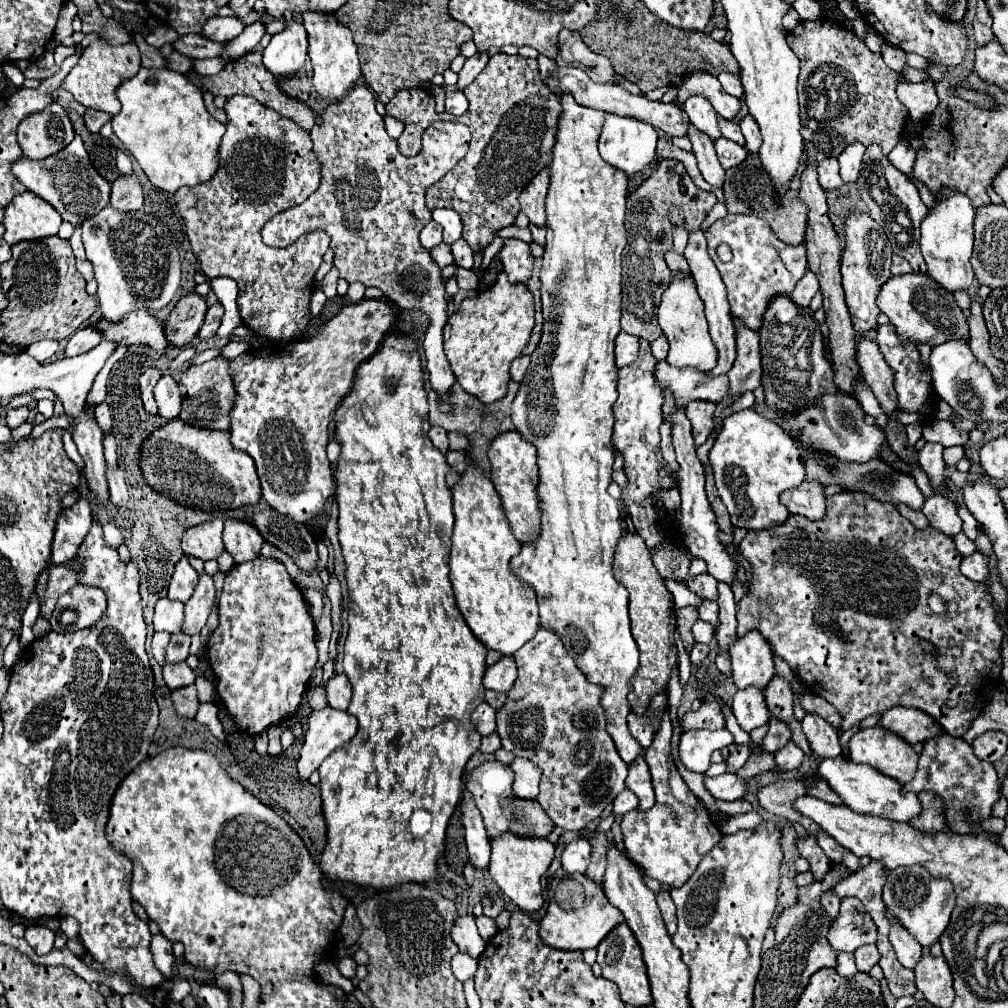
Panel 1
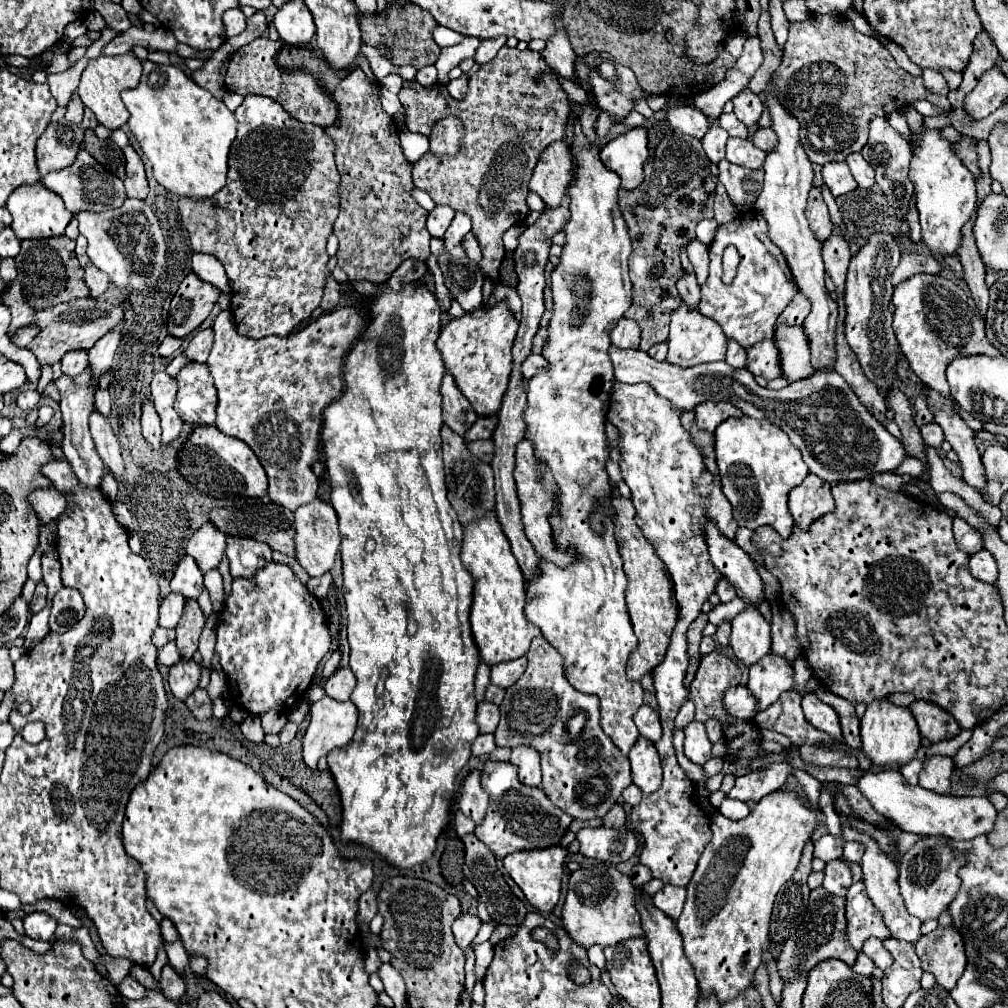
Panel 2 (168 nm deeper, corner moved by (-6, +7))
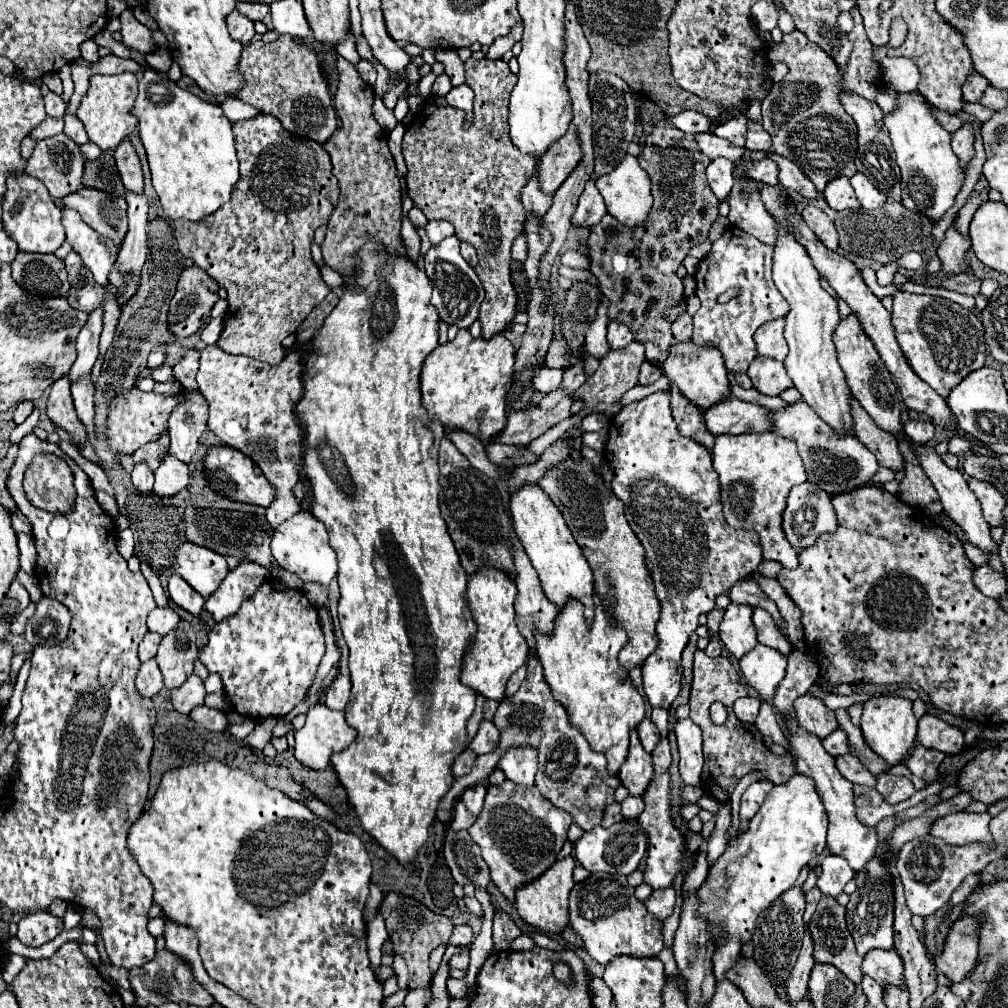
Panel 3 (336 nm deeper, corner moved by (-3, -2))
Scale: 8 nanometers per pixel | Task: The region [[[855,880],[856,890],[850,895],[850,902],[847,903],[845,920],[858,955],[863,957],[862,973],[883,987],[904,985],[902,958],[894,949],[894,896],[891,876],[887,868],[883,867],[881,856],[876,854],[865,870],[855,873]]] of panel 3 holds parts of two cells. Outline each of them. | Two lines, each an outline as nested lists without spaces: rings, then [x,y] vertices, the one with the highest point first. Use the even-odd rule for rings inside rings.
[[[875,855],[865,870],[855,873],[856,890],[850,895],[850,902],[846,906],[846,923],[852,935],[855,948],[860,957],[864,957],[869,950],[883,951],[894,949],[895,937],[893,929],[894,896],[890,872],[883,867],[881,856]]]
[[[895,949],[869,950],[863,957],[861,969],[863,975],[870,976],[880,986],[905,984],[902,958],[898,956]]]

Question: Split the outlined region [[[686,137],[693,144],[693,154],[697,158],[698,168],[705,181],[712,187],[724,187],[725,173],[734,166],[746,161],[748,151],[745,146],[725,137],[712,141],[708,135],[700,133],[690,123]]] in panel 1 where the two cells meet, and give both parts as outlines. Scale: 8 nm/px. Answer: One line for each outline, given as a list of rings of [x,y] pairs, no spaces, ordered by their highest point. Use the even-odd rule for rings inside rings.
[[[690,123],[687,126],[686,137],[693,144],[693,154],[697,158],[698,168],[705,181],[712,187],[724,187],[726,170],[721,166],[714,147],[714,141],[708,135],[700,133]]]
[[[720,137],[714,141],[714,147],[718,160],[726,171],[734,166],[742,165],[743,161],[746,161],[748,155],[747,148],[737,144],[737,142]]]

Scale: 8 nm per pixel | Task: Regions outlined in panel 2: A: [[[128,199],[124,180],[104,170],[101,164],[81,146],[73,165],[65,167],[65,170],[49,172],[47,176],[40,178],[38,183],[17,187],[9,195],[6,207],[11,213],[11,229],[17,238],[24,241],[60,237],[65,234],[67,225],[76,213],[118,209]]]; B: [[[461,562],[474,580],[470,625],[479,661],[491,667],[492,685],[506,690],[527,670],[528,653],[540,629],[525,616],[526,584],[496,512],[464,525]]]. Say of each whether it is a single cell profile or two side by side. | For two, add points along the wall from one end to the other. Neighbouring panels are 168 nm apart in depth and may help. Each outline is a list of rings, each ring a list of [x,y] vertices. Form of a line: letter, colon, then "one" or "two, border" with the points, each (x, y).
A: two, border (40, 181), (48, 190), (52, 190), (63, 201), (64, 206), (74, 215)
B: two, border (525, 656), (499, 662), (491, 667)

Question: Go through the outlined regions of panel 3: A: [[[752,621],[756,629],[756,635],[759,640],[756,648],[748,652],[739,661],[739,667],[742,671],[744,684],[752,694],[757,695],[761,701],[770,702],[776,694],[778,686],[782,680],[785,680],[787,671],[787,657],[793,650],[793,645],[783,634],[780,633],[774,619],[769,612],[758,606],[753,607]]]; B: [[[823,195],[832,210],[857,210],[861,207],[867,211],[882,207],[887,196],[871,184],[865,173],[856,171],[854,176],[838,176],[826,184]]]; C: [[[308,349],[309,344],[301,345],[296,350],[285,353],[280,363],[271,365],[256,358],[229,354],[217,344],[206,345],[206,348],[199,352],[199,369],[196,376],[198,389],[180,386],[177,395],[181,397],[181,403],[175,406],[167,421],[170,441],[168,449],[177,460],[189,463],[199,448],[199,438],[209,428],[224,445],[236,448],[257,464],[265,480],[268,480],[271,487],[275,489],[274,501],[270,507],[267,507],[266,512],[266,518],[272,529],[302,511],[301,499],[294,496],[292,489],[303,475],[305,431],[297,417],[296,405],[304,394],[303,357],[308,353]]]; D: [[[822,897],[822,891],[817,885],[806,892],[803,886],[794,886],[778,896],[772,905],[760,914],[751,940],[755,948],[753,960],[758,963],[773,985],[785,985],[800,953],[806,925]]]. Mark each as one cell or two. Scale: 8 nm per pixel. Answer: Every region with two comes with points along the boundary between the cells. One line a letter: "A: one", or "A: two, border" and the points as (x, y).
A: two, border (759, 644), (762, 643), (773, 647), (786, 657)
B: two, border (849, 177), (851, 188), (861, 206)
C: two, border (198, 389), (202, 392), (207, 402), (207, 427)
D: two, border (805, 892), (802, 914), (805, 925)

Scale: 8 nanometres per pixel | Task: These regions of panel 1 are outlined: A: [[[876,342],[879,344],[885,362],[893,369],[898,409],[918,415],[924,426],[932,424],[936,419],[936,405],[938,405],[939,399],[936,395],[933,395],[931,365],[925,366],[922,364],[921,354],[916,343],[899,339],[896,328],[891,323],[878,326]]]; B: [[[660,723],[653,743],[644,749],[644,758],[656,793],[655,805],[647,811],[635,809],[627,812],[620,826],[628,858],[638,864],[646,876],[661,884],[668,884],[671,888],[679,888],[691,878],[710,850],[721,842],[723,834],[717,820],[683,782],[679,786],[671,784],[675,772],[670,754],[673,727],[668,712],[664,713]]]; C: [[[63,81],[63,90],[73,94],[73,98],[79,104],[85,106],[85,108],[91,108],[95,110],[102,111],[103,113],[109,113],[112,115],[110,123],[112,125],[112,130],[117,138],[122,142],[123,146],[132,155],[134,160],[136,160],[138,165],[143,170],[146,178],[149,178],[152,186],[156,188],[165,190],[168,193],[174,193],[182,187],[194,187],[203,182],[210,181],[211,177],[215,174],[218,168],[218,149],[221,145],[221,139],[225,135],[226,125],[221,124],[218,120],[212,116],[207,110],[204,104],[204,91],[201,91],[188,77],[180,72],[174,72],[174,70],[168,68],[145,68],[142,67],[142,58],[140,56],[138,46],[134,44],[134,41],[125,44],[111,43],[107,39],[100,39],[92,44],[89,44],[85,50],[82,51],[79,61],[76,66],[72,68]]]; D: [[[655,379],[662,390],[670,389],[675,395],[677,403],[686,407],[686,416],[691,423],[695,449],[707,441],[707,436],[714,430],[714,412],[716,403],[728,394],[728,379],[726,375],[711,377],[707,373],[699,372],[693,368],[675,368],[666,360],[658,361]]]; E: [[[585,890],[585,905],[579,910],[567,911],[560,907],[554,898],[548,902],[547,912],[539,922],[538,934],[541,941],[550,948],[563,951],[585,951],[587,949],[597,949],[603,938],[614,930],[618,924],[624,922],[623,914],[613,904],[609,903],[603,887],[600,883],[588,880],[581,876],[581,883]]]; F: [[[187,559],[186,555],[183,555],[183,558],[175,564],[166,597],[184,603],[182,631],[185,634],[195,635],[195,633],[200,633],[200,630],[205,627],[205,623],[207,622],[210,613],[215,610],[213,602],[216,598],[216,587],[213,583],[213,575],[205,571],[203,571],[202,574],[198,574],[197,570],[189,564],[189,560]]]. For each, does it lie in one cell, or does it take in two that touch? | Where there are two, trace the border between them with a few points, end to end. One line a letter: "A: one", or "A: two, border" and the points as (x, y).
A: one
B: one
C: two, border (141, 66), (133, 76), (126, 77), (115, 88), (116, 98), (121, 106), (112, 115)
D: two, border (715, 403), (709, 400), (694, 399), (686, 407)
E: one
F: two, border (199, 574), (191, 595), (183, 602)

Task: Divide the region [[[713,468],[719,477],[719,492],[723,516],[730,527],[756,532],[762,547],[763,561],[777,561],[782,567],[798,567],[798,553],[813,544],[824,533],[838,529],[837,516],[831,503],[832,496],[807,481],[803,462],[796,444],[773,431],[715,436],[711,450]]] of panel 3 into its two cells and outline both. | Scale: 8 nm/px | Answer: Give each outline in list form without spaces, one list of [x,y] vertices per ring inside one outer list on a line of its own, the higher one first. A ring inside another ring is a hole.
[[[773,431],[747,432],[747,434],[715,436],[711,450],[713,468],[719,477],[719,492],[723,507],[723,516],[730,527],[756,532],[762,547],[763,561],[777,561],[782,567],[798,567],[798,553],[788,542],[784,529],[783,513],[788,493],[794,486],[807,481],[803,462],[796,444],[789,438],[774,434]]]
[[[803,482],[794,486],[788,493],[783,513],[782,527],[786,538],[796,553],[803,552],[824,533],[832,533],[838,529],[837,516],[831,503],[832,496],[813,482]]]

